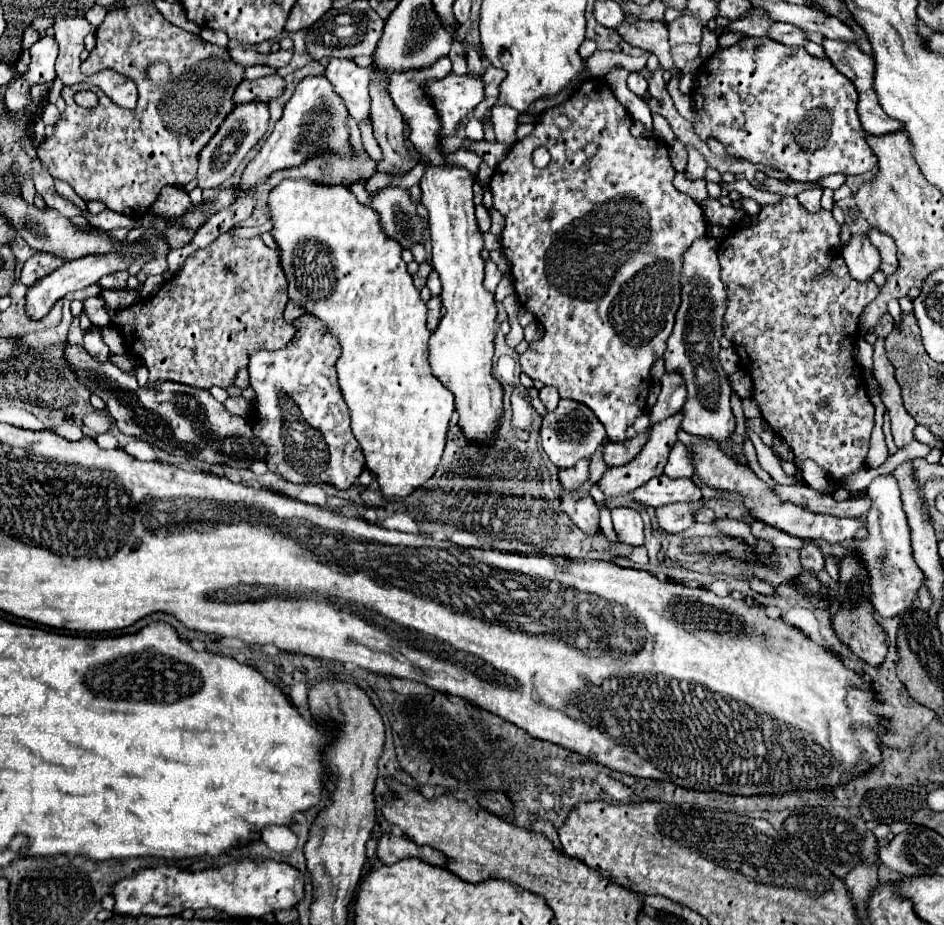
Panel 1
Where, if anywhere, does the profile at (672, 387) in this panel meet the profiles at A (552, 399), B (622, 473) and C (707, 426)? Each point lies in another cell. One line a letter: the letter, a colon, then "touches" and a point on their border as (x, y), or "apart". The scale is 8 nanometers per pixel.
A: apart
B: touches (668, 417)
C: touches (684, 385)

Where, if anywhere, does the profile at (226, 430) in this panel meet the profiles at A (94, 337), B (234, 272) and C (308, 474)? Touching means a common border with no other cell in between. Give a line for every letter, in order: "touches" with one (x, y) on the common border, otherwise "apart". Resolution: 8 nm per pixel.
A: touches (93, 356)
B: touches (179, 382)
C: touches (258, 437)

